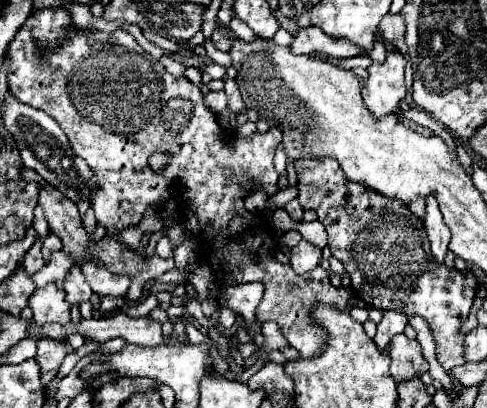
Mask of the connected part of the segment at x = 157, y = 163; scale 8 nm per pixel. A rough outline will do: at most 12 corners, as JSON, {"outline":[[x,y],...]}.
{"outline":[[157,148],[149,156],[151,170],[161,174],[171,152]]}

